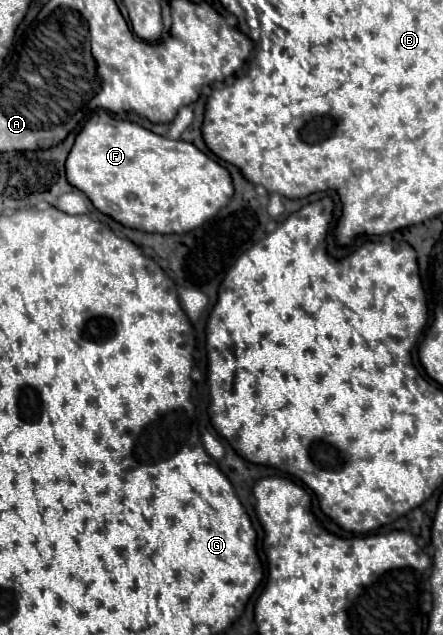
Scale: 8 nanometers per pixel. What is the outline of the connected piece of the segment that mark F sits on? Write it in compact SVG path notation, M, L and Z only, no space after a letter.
M99 110L87 120L65 160L65 176L115 222L157 234L183 234L213 218L233 196L229 172L183 140L169 140Z

